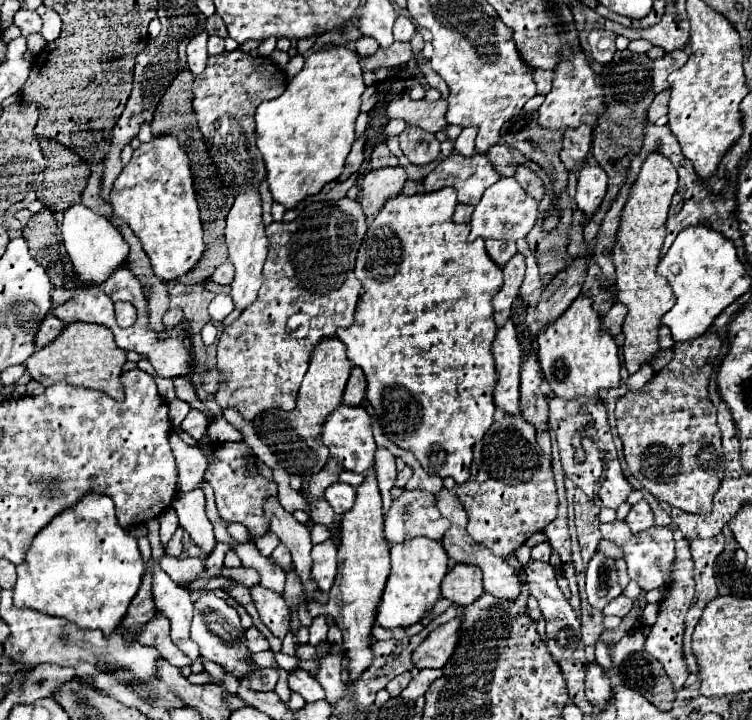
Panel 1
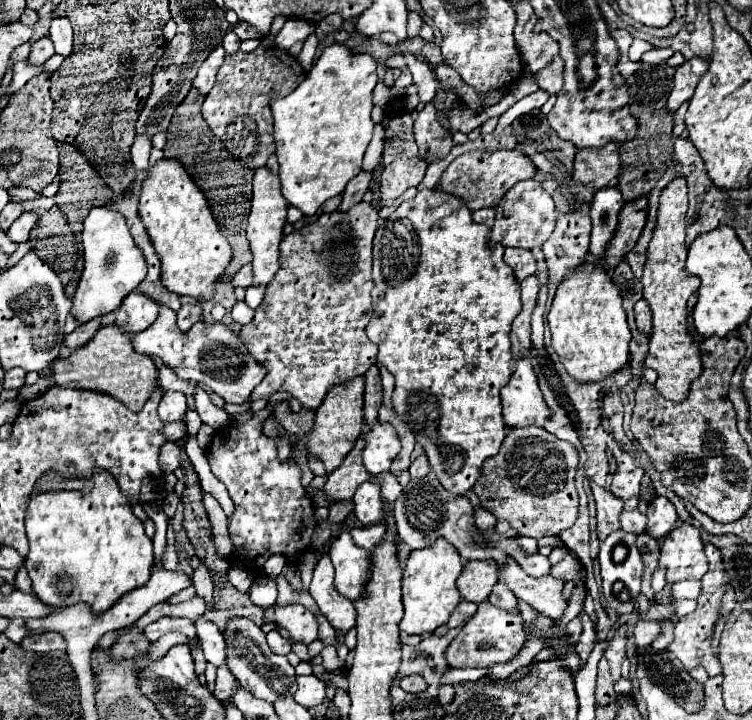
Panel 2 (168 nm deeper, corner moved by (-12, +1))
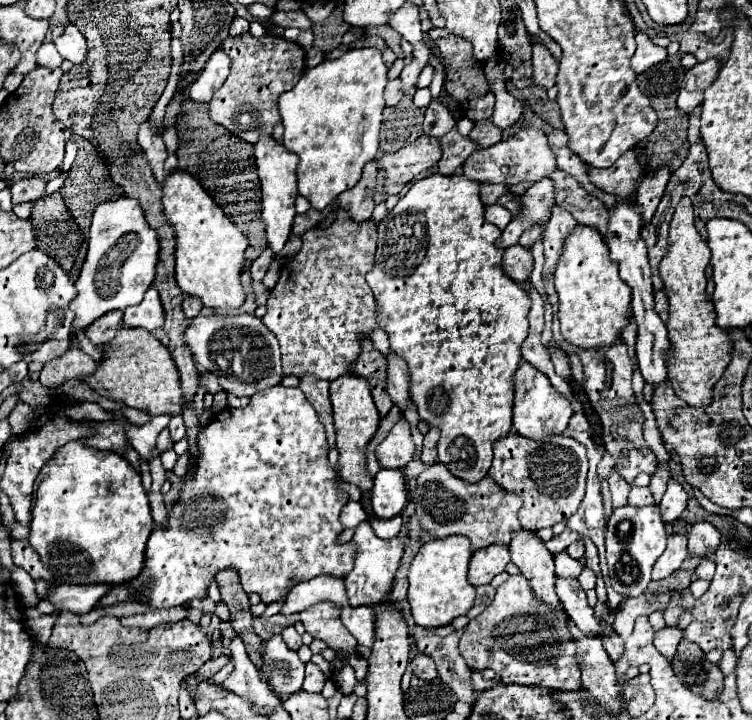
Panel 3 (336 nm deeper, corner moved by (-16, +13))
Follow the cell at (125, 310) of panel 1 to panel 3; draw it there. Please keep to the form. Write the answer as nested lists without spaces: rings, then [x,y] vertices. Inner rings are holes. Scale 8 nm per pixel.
[[[156,287],[146,291],[140,305],[124,309],[124,325],[142,327],[146,331],[154,331],[164,325],[164,309],[162,309],[162,301],[158,297]]]

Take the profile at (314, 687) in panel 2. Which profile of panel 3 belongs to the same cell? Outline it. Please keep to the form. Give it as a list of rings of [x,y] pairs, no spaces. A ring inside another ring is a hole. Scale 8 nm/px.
[[[306,663],[306,677],[304,677],[304,691],[308,693],[320,693],[324,687],[324,673],[314,665],[314,663]]]

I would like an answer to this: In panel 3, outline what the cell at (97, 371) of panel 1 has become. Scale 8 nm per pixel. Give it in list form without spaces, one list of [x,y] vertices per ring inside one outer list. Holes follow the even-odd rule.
[[[122,327],[122,331],[116,333],[114,341],[110,341],[108,345],[110,351],[106,351],[106,359],[100,363],[94,375],[84,379],[84,383],[88,383],[102,397],[120,401],[152,417],[182,415],[186,401],[180,391],[180,373],[170,351],[152,333],[144,329]]]

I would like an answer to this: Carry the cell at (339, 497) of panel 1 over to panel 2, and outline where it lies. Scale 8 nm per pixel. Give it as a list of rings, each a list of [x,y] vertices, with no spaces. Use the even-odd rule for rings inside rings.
[[[362,483],[354,491],[352,497],[354,503],[354,513],[360,523],[380,523],[386,515],[384,511],[384,501],[380,499],[380,487],[374,483]]]

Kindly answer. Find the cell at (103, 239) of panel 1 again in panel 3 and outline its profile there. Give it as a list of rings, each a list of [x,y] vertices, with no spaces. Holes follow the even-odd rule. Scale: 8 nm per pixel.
[[[122,197],[116,201],[100,203],[94,209],[88,255],[76,281],[78,295],[70,303],[70,309],[76,315],[74,329],[84,331],[88,325],[96,321],[96,317],[102,317],[108,311],[138,305],[146,289],[154,281],[158,253],[160,253],[158,235],[148,225],[144,211],[136,199]]]

